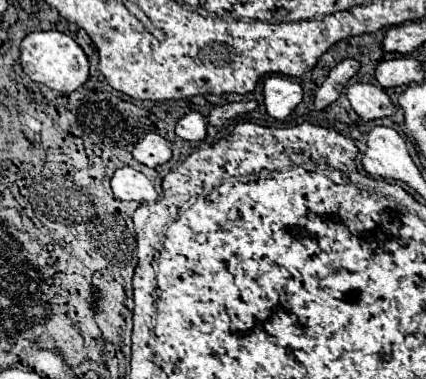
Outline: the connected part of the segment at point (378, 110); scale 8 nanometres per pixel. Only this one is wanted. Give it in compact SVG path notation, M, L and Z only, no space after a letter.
M355 83L347 89L347 97L355 113L365 121L389 117L395 113L395 105L381 85Z

